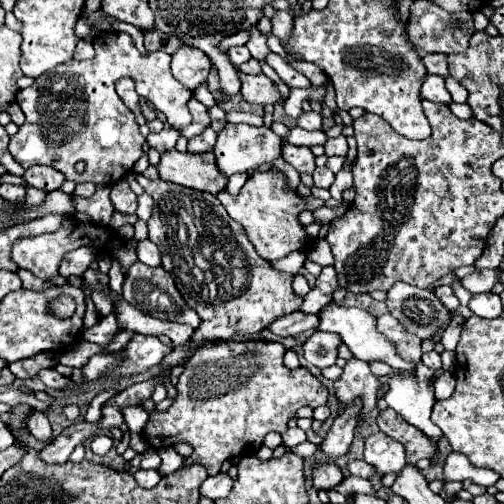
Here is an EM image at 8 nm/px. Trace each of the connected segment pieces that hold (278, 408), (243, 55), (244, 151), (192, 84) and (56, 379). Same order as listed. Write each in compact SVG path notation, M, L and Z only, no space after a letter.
M208 342L200 346L186 362L184 372L178 380L178 396L174 398L174 404L166 412L154 410L150 414L150 420L144 428L144 440L160 450L166 446L172 446L176 442L188 442L194 446L194 454L186 460L186 464L200 462L206 466L208 474L214 476L220 472L222 462L234 460L238 456L252 456L256 454L258 446L262 446L262 440L268 432L286 432L288 420L296 414L298 408L310 406L318 408L324 406L328 399L327 388L310 374L308 368L286 368L284 366L284 354L286 348L280 342Z
M232 46L226 50L226 54L230 56L230 60L234 62L234 66L240 66L242 62L246 62L250 58L250 52L246 46Z
M226 124L226 128L218 134L218 142L214 146L216 166L224 176L232 176L236 172L256 170L260 164L270 164L282 156L282 142L284 140L266 126Z
M182 46L172 56L172 76L188 90L194 90L200 82L204 82L208 70L210 70L210 58L198 48Z
M46 368L46 370L38 372L38 378L40 378L48 388L52 388L52 390L60 390L60 388L64 388L64 386L70 382L70 378L58 374L54 368Z

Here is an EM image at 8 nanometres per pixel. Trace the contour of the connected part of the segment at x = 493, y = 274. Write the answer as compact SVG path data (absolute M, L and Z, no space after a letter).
M476 270L474 274L462 278L462 286L472 292L472 294L480 294L480 292L490 292L494 284L498 284L500 270Z

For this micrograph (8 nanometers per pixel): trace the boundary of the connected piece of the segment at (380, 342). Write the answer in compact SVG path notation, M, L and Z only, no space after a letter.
M326 304L326 306L318 312L318 316L320 316L320 326L318 326L318 330L338 334L338 336L344 340L344 344L352 350L352 354L354 354L356 358L368 360L368 362L380 360L380 362L390 364L390 366L396 368L396 370L408 370L408 372L414 374L414 366L412 366L410 362L402 360L402 358L396 354L394 346L392 346L382 334L376 332L376 318L374 318L372 314L368 314L368 312L360 310L360 308L346 308L346 306L338 306L338 304Z

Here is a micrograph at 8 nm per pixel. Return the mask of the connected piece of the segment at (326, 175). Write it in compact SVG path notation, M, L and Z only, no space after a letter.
M316 168L312 178L314 178L314 186L320 186L320 188L330 188L334 182L334 174L328 168Z

